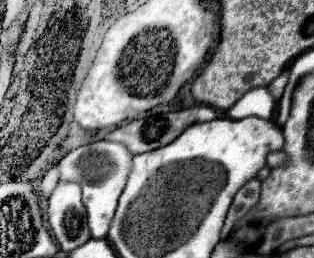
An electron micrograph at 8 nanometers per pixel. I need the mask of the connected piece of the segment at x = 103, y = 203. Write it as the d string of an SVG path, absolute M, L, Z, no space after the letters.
M95 141L83 147L77 147L75 151L67 153L59 161L59 171L61 171L61 181L77 181L83 189L83 205L87 209L87 219L89 219L89 229L93 239L105 239L107 229L111 225L117 199L127 183L127 175L131 171L131 153L125 149L121 143L111 143L111 141Z

